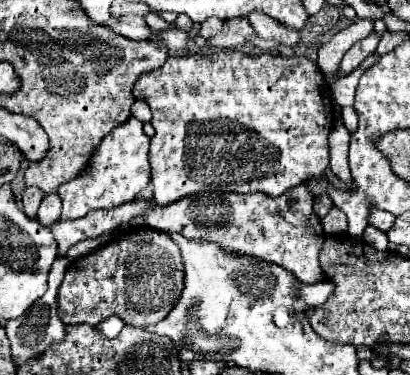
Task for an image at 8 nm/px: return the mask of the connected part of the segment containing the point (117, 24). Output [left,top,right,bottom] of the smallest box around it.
[104,16,152,40]

